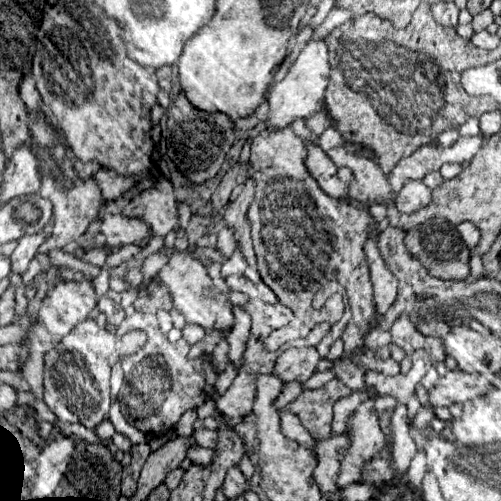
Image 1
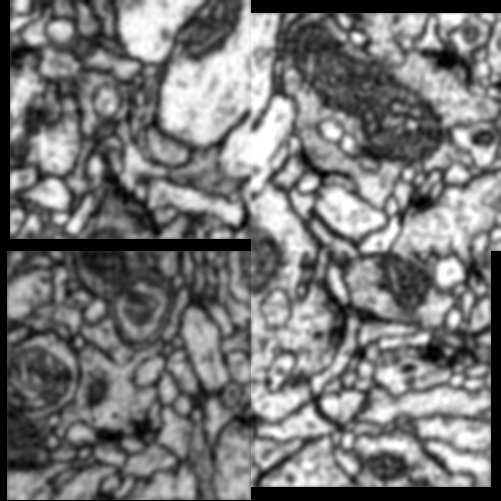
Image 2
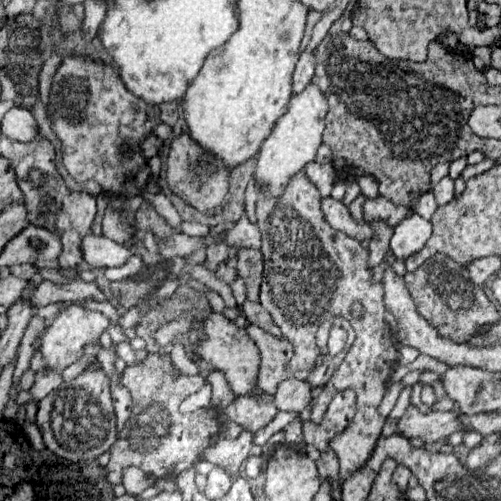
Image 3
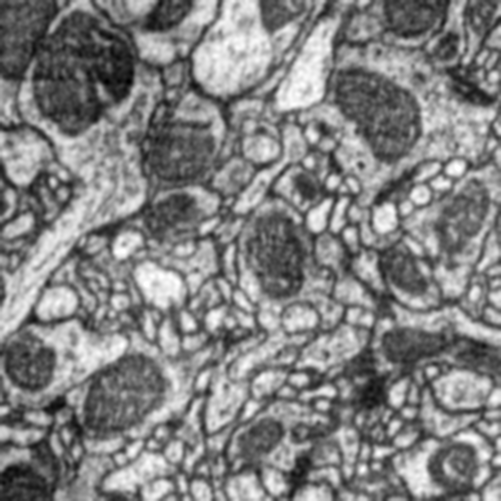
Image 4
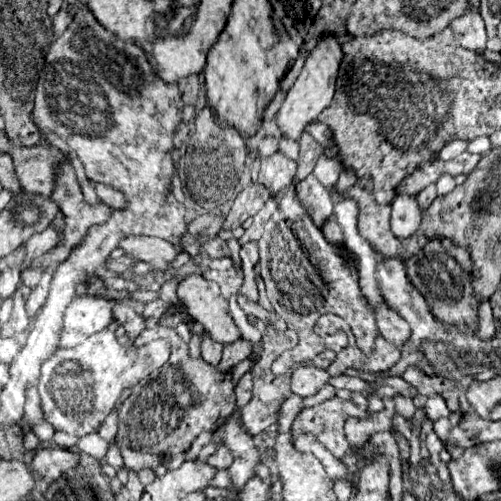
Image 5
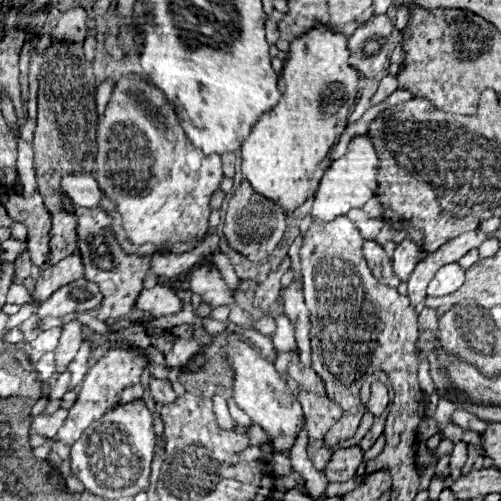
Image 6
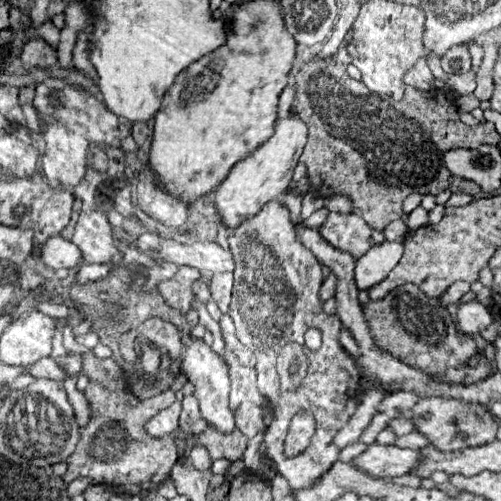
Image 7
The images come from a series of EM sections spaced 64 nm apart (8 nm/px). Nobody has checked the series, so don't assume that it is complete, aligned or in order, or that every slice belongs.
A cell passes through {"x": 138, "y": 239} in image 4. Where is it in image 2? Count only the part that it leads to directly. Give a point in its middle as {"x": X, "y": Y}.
{"x": 52, "y": 193}

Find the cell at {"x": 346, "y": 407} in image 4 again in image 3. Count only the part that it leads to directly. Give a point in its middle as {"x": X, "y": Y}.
{"x": 401, "y": 477}

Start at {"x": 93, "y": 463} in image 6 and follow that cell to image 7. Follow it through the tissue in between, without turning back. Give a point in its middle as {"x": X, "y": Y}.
{"x": 35, "y": 427}

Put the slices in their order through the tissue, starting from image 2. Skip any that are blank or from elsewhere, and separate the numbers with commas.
2, 7, 3, 6, 1, 5, 4

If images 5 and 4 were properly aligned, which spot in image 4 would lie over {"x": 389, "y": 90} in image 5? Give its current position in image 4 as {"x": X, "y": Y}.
{"x": 373, "y": 100}

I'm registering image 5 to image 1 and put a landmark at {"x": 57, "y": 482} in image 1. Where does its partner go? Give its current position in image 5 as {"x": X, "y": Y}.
{"x": 41, "y": 492}

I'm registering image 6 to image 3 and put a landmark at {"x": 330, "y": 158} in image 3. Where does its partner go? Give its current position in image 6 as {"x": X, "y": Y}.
{"x": 379, "y": 212}

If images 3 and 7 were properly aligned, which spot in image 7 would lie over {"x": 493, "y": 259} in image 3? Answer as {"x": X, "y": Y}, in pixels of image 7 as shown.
{"x": 461, "y": 286}

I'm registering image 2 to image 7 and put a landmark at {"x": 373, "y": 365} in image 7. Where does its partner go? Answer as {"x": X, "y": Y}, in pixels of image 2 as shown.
{"x": 355, "y": 311}

